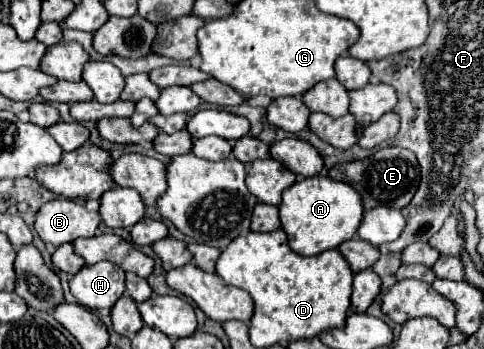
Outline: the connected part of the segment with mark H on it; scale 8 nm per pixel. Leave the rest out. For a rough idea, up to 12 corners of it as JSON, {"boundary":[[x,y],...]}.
{"boundary":[[108,261],[70,279],[76,301],[112,309],[126,291],[124,271]]}

